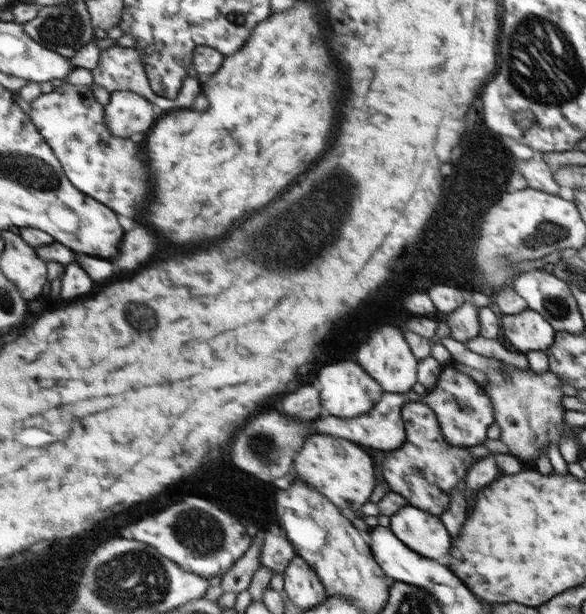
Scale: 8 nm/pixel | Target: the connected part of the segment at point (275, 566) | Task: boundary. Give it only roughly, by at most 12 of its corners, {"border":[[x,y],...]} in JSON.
{"border":[[279,527],[265,531],[259,562],[281,574],[297,550]]}

